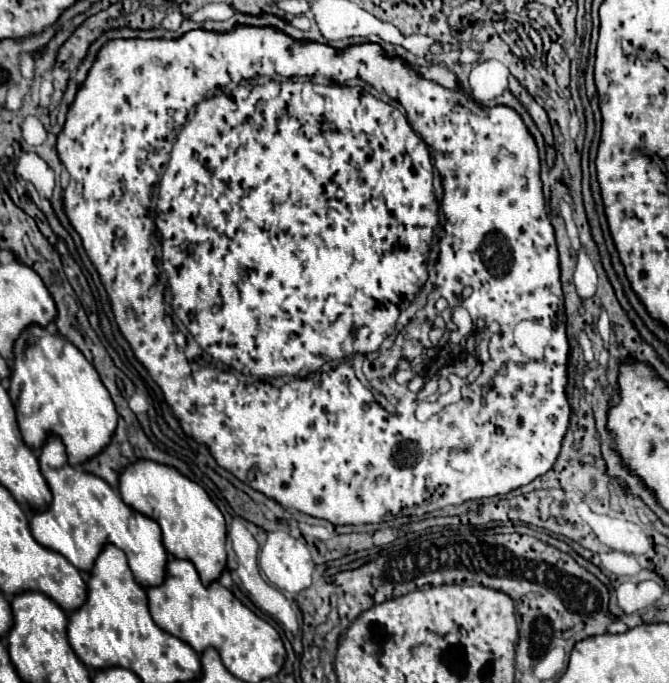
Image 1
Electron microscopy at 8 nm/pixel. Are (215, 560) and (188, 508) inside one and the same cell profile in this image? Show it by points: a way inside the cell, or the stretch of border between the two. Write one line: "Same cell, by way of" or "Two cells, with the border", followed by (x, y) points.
Same cell, by way of (200, 531)

